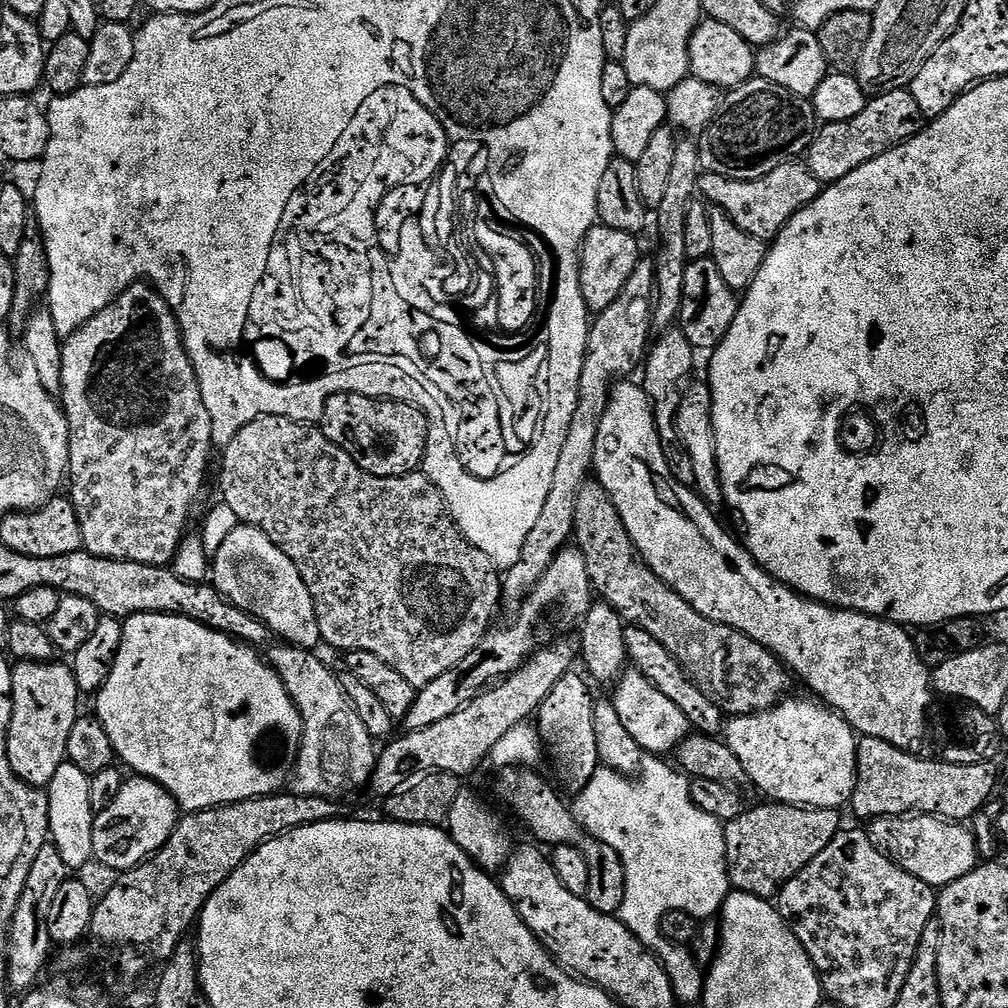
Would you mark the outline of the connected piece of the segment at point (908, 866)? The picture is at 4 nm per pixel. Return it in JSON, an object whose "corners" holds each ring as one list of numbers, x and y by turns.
{"corners":[[909,814,906,816,878,816,867,825,872,843,902,870,926,882,937,890,950,882,958,882,978,867,976,840,963,823,938,816]]}

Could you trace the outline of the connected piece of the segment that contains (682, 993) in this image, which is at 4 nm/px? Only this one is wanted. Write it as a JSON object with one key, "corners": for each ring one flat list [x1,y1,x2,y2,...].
{"corners":[[649,759,635,778,605,766,597,768,586,787,575,793,576,801,571,801,570,807,572,817,589,836,610,846,620,856,624,867,624,901,620,904,620,912,618,911,619,919,624,921,628,931,633,932,654,953,655,959,663,964,677,1001,681,1005,692,1004,703,997,705,973,702,968,700,972,687,947,672,944,661,936,660,919,664,912,680,908,683,912,693,913,697,921,704,922,707,916,715,917,723,909,724,900,730,891,724,824,706,814,706,810,693,802,689,777,677,771,671,763,663,764,660,760,663,759]]}

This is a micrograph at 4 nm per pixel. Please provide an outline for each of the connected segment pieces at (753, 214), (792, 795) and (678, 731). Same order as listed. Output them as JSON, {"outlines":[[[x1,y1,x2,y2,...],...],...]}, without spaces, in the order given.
{"outlines":[[[807,163,784,164,776,167,757,180,731,180,729,176,704,172,698,185,698,192,709,205,725,212,746,234,754,234,765,242,779,236,781,228,795,212,801,212,808,204,813,204,822,191,818,178,808,168]],[[785,698,779,704,775,704,772,708,767,708,764,712,755,712,754,714,746,714,745,716,733,716,723,725,722,739,728,745,729,750,738,758,743,775,749,776,762,791,765,797,771,798,773,801,781,804,799,804,801,808,835,808,843,809,851,801,854,794,854,786,856,785,856,745,858,743,857,733,851,724,840,715,839,712,832,711,827,704,816,698,807,698,808,700,792,700,793,698]],[[624,670,619,676,614,703,618,718,622,718,622,726,630,730,630,738,634,738,634,742,638,742,638,746,644,749,645,753,671,753,690,734,686,714,682,714,682,710,678,710,678,706,674,706,674,702,670,702,670,698,666,698,666,694,655,688,641,672]]]}

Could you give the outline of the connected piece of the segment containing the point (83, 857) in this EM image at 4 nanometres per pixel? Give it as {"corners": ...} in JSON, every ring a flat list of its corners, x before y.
{"corners":[[65,762,58,766,54,778,48,783,48,835,50,843,62,854,62,862,66,862,69,870,84,868,94,860,94,822,96,813,90,806,90,782,88,776,78,766]]}

